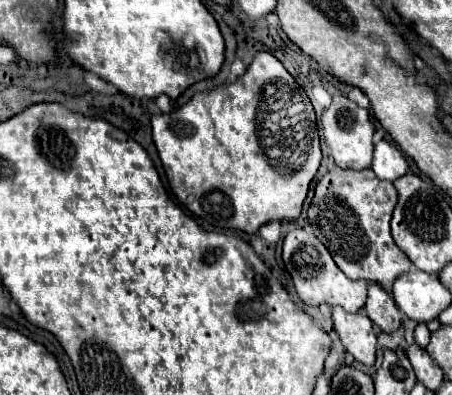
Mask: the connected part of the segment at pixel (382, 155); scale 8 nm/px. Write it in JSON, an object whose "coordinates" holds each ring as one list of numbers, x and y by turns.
{"coordinates":[[379,141,375,145,375,155,373,155,373,165,371,169,375,171,375,175,383,181,395,181,399,177,403,177,409,169,407,159,403,155,403,151,391,143,391,141]]}

